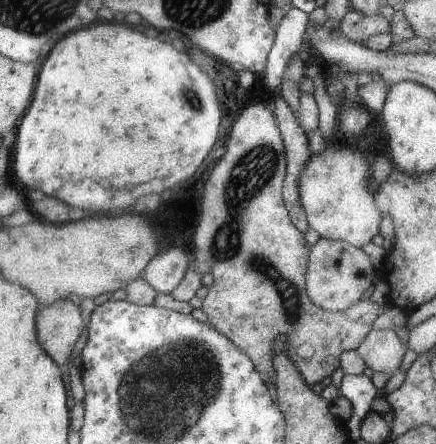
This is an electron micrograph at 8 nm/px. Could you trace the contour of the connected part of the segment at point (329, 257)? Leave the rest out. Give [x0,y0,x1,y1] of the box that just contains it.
[307,238,378,312]

